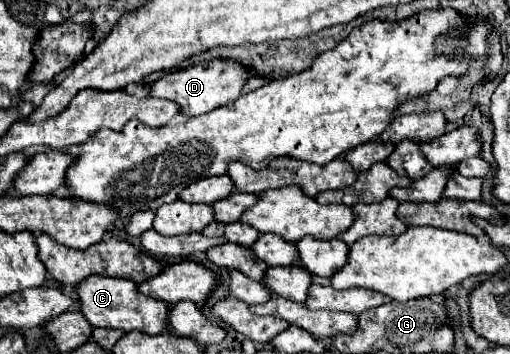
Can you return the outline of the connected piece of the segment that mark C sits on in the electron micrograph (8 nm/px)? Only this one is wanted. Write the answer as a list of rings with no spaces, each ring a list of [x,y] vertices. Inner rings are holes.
[[[87,277],[75,287],[81,311],[85,313],[87,321],[93,327],[105,327],[105,329],[119,329],[123,333],[129,331],[141,331],[147,335],[159,335],[167,329],[167,317],[169,317],[169,305],[165,301],[145,297],[137,291],[137,285],[133,281],[125,279],[113,279],[113,277]]]

